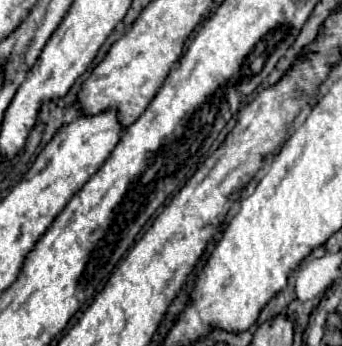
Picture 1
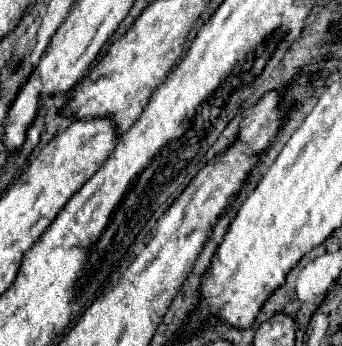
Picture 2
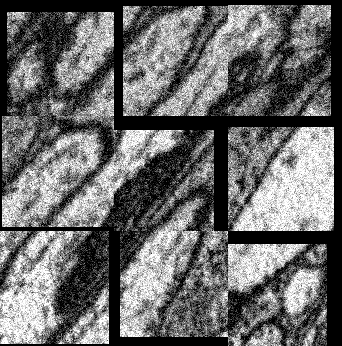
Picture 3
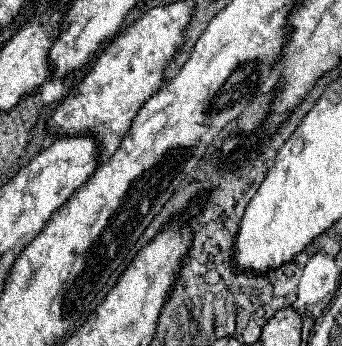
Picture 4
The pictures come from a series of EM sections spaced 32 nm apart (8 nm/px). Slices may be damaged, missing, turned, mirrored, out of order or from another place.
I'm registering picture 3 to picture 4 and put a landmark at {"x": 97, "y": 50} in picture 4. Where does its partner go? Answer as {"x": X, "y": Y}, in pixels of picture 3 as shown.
{"x": 104, "y": 62}

